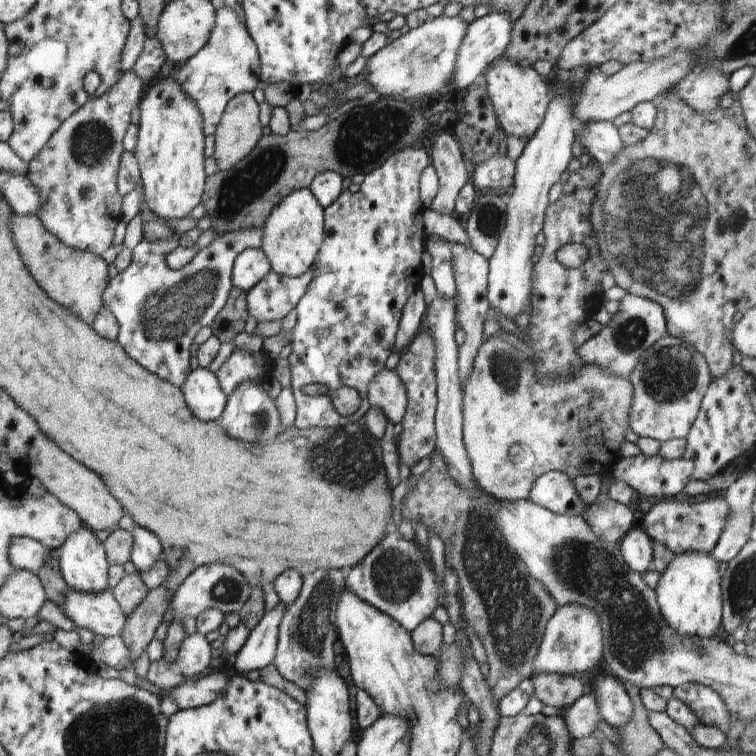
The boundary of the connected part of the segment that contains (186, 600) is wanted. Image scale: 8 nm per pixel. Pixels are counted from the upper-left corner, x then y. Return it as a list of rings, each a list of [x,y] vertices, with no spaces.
[[[205,564],[193,570],[176,589],[171,599],[173,614],[177,617],[196,618],[202,611],[216,609],[227,615],[242,608],[250,596],[251,588],[246,577],[234,567],[224,564]]]

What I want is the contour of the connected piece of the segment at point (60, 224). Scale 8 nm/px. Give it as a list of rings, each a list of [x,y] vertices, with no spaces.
[[[133,71],[125,72],[102,96],[90,97],[69,116],[40,154],[29,162],[26,176],[38,189],[41,207],[36,215],[64,245],[100,255],[112,245],[114,228],[121,220],[123,196],[118,192],[117,172],[123,138],[131,109],[142,98],[143,80]]]

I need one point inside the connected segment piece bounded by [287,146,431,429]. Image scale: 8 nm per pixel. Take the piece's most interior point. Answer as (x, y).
(368, 264)

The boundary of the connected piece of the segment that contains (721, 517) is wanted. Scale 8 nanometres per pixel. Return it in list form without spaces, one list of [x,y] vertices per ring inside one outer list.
[[[722,493],[695,499],[660,499],[653,502],[639,525],[653,542],[666,545],[675,555],[688,551],[710,553],[722,534],[728,513]]]

